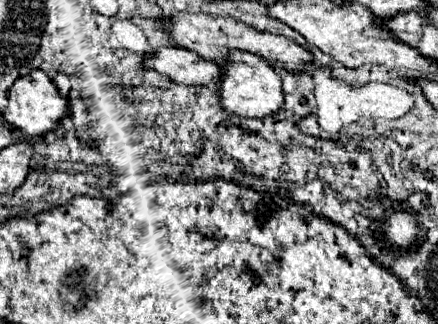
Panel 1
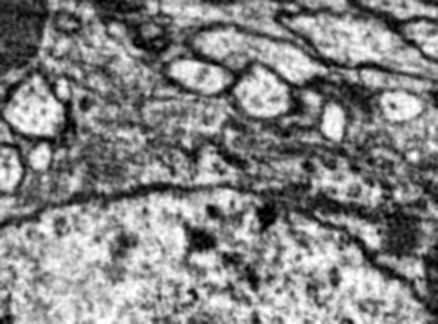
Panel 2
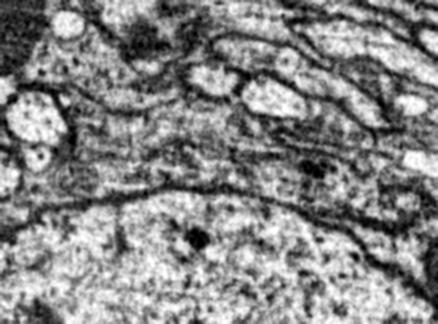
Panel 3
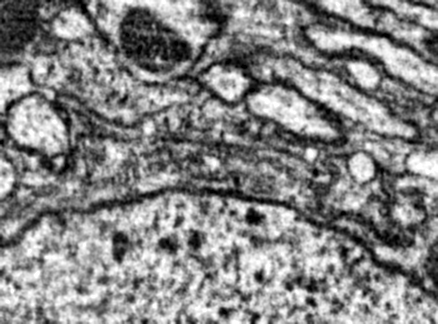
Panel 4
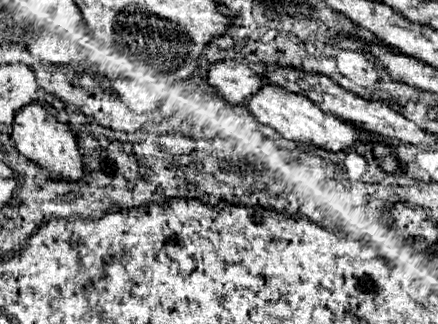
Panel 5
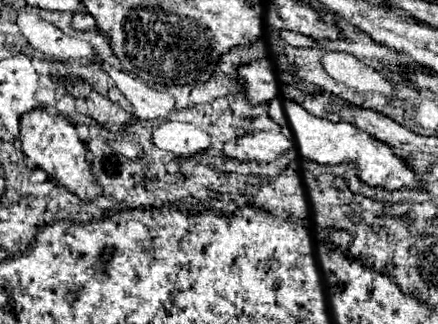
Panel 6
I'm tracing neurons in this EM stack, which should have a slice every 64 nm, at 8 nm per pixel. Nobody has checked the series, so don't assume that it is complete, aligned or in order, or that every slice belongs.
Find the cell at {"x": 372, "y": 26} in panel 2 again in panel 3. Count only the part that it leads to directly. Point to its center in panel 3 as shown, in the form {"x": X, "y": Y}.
{"x": 339, "y": 38}

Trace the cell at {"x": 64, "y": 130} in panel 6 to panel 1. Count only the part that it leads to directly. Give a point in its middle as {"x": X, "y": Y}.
{"x": 35, "y": 107}

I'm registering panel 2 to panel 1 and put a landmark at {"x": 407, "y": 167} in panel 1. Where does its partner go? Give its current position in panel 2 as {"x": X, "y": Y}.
{"x": 409, "y": 171}

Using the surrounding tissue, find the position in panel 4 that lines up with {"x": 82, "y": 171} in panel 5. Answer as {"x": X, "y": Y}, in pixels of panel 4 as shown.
{"x": 78, "y": 168}

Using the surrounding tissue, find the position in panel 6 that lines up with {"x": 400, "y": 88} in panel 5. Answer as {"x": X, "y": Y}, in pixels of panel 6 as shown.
{"x": 396, "y": 92}

